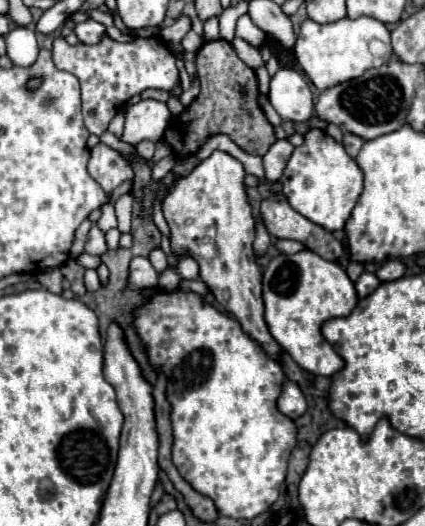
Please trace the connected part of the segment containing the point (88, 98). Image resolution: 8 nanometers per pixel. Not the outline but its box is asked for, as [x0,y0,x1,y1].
[52,37,178,135]

